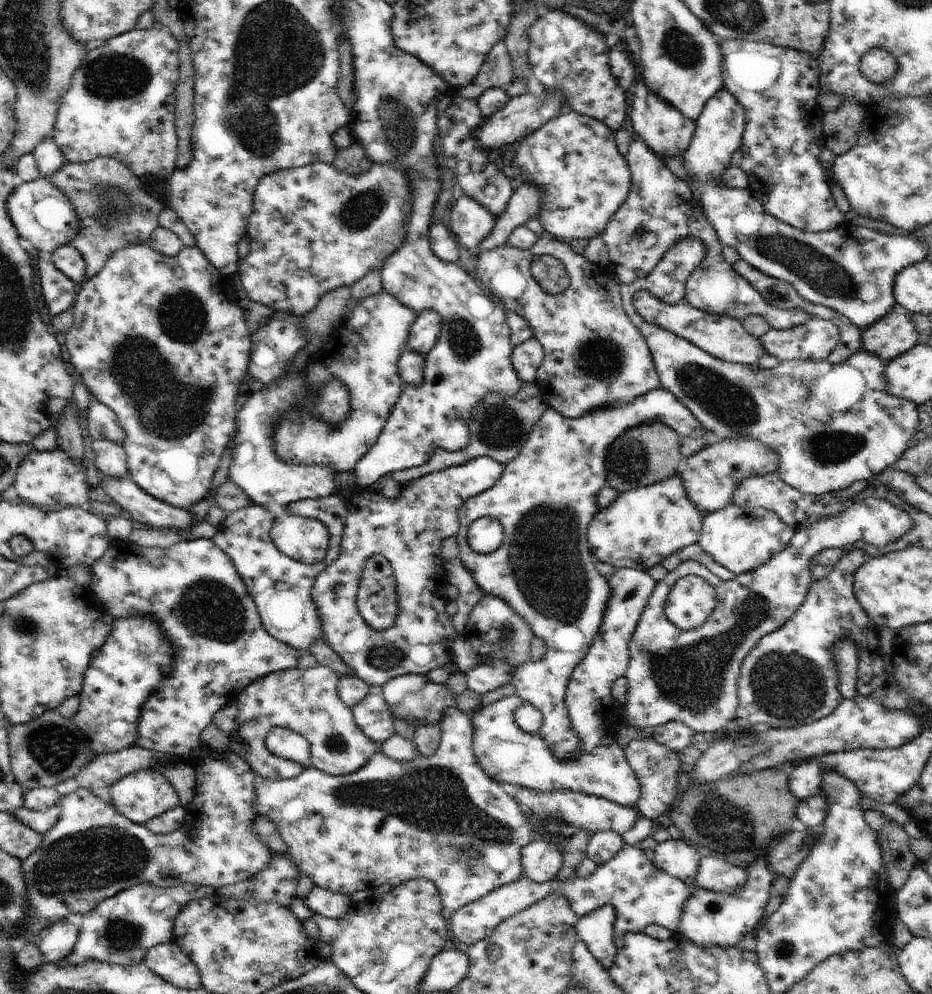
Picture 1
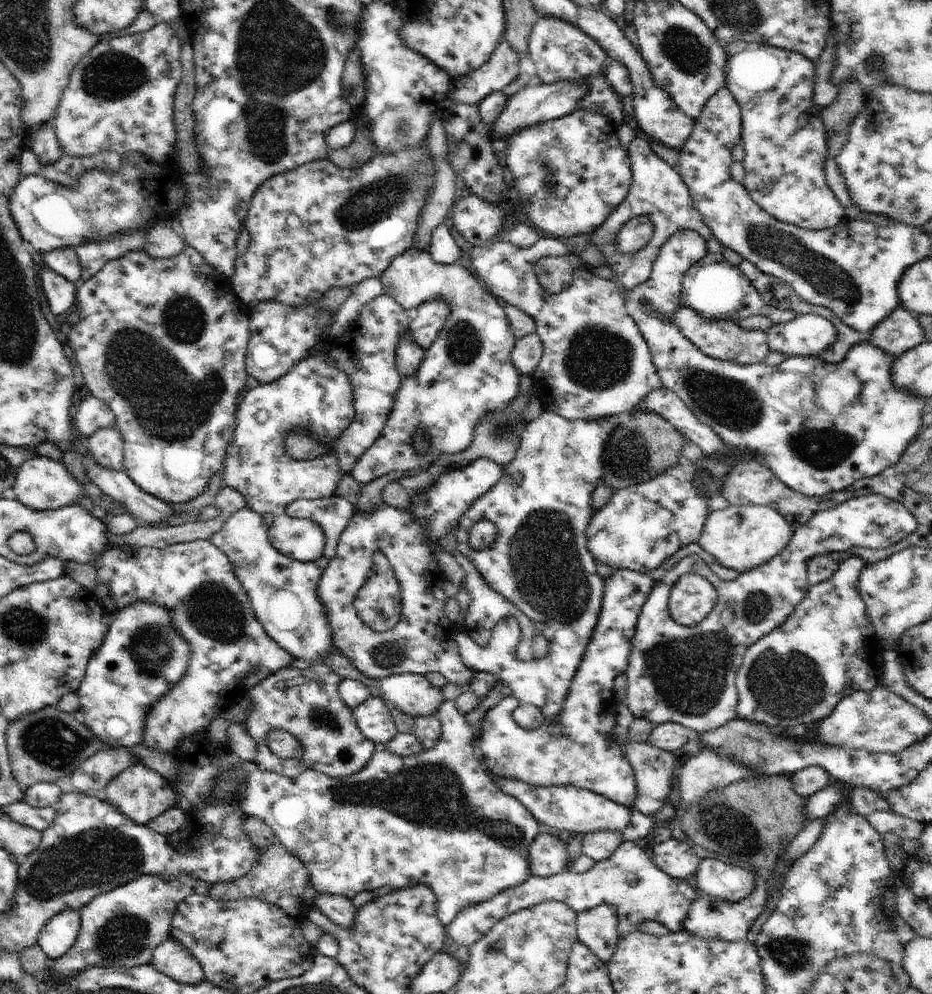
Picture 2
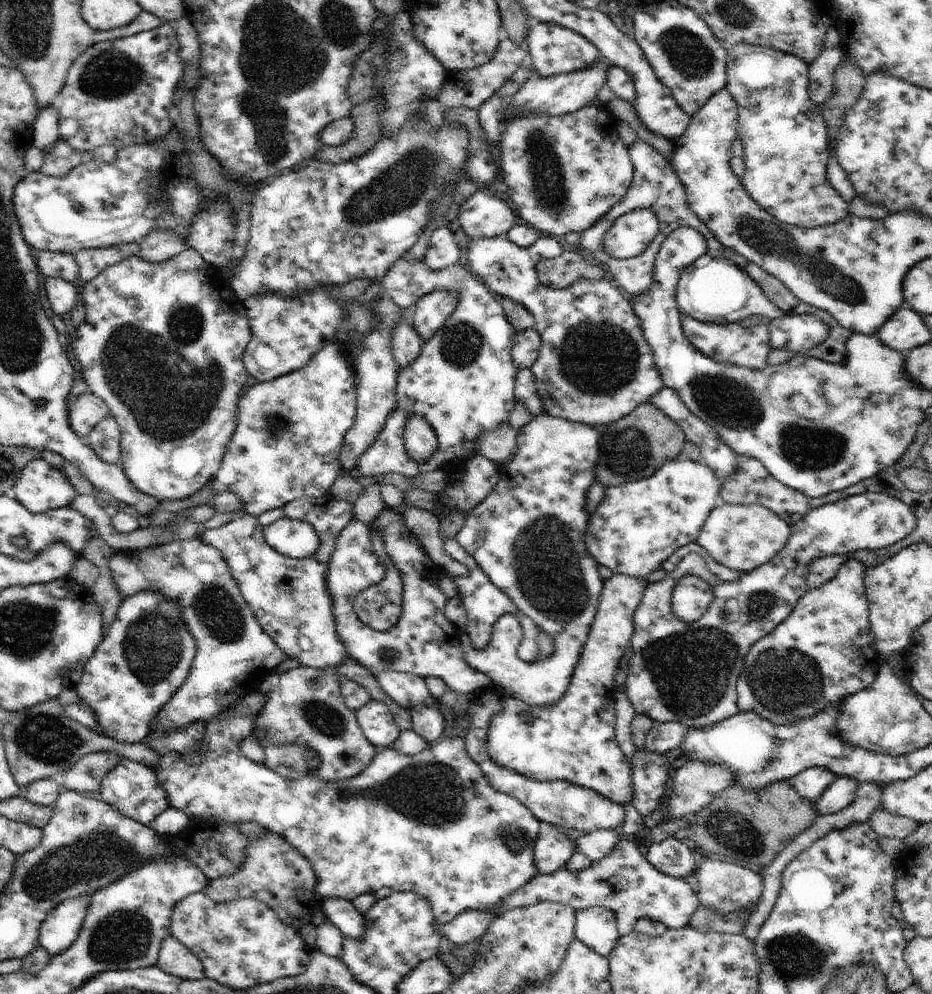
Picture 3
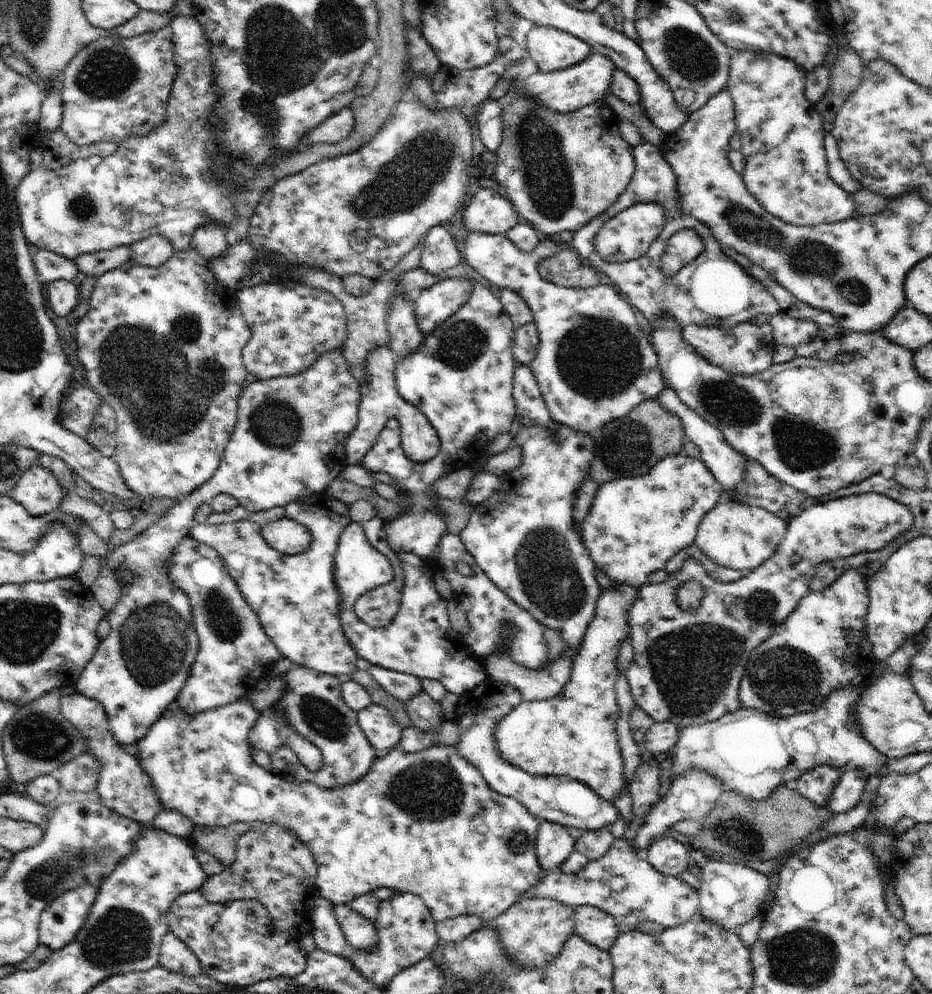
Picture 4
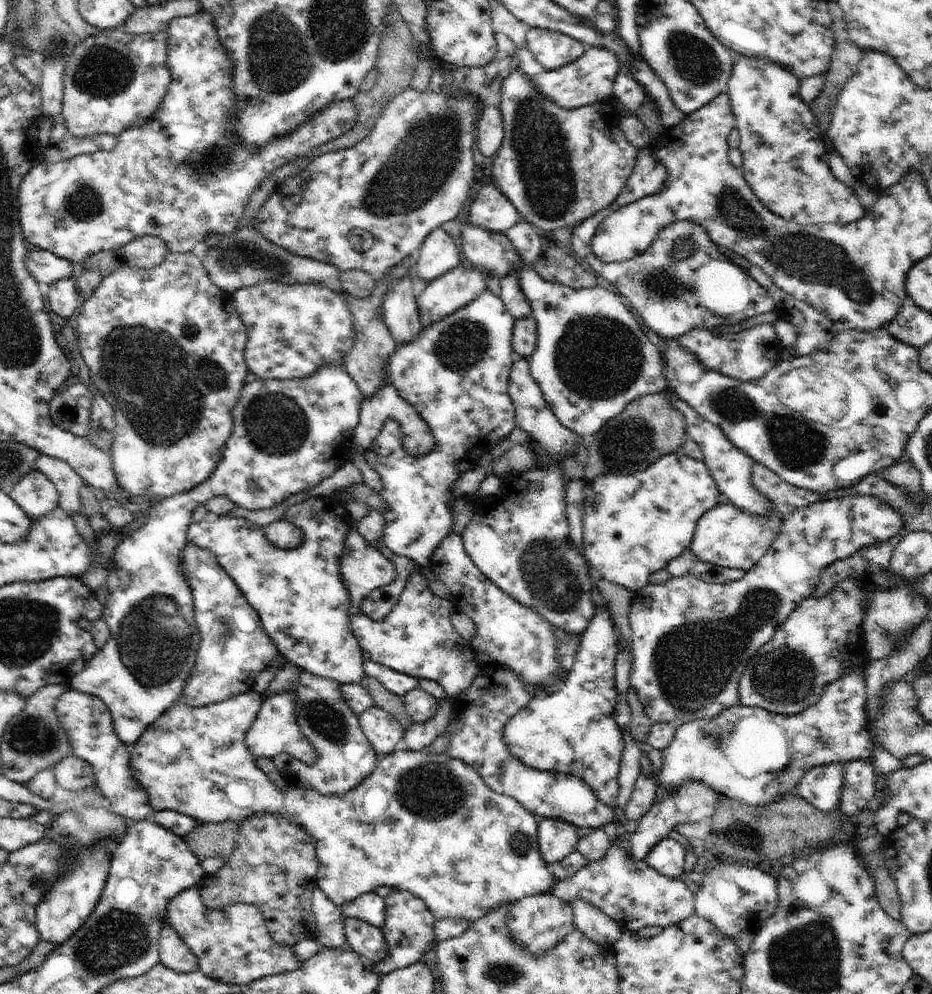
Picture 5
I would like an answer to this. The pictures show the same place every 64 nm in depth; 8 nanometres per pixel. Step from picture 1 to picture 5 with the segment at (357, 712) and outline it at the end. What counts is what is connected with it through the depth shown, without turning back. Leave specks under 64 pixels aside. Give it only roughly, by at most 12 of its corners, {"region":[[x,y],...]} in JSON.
{"region":[[373,705],[359,715],[380,757],[401,747],[405,730]]}

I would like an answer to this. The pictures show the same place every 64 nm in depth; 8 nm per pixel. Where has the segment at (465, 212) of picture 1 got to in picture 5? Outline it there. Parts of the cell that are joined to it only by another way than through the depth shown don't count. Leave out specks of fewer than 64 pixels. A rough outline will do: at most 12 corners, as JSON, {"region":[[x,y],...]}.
{"region":[[493,183],[478,192],[467,225],[505,234],[522,220]]}

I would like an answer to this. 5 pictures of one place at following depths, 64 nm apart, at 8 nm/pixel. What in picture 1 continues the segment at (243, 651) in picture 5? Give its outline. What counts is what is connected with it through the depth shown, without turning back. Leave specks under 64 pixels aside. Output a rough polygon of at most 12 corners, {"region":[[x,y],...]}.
{"region":[[213,539],[110,543],[88,586],[173,669],[134,745],[194,761],[246,685],[305,653]]}

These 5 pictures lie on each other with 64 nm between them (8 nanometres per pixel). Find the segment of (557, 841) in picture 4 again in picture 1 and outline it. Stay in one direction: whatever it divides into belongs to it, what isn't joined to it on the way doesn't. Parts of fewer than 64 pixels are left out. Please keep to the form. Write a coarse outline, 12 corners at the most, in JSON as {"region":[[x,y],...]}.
{"region":[[552,842],[523,848],[524,877],[537,883],[556,878],[563,856]]}

